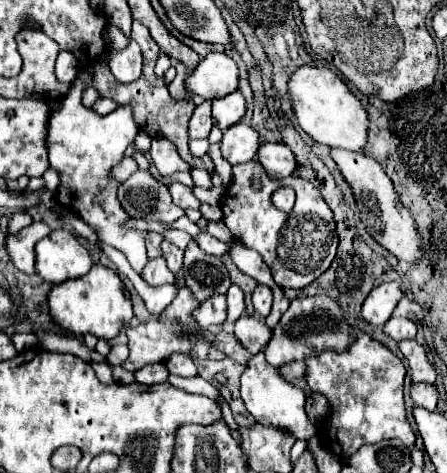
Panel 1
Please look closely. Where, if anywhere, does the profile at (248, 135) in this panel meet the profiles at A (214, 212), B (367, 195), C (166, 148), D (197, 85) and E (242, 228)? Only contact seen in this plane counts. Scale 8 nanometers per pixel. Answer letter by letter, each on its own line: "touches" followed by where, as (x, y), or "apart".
A: apart
B: apart
C: apart
D: apart
E: touches (244, 162)

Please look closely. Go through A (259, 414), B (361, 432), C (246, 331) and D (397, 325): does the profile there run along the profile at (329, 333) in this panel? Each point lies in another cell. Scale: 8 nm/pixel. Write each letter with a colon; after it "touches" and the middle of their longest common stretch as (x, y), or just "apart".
A: touches (268, 362)
B: touches (335, 350)
C: touches (269, 340)
D: apart

